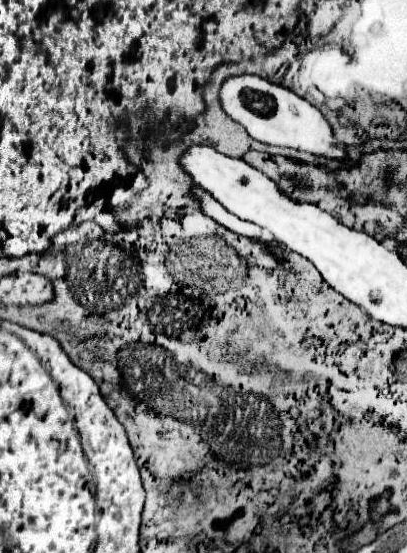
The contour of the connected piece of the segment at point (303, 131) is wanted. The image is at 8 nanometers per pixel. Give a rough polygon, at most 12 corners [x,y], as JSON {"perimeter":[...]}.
{"perimeter":[[256,75],[220,103],[252,139],[346,161],[324,115]]}

